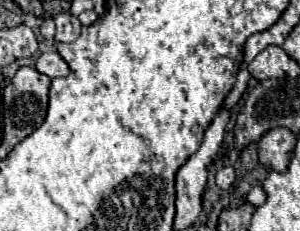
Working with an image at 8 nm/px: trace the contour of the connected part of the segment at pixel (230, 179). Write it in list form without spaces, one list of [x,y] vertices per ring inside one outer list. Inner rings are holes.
[[[224,165],[224,167],[218,169],[218,173],[216,173],[216,185],[218,185],[220,189],[230,189],[232,183],[234,183],[234,179],[236,179],[236,175],[234,175],[234,167],[232,167],[232,165]]]

